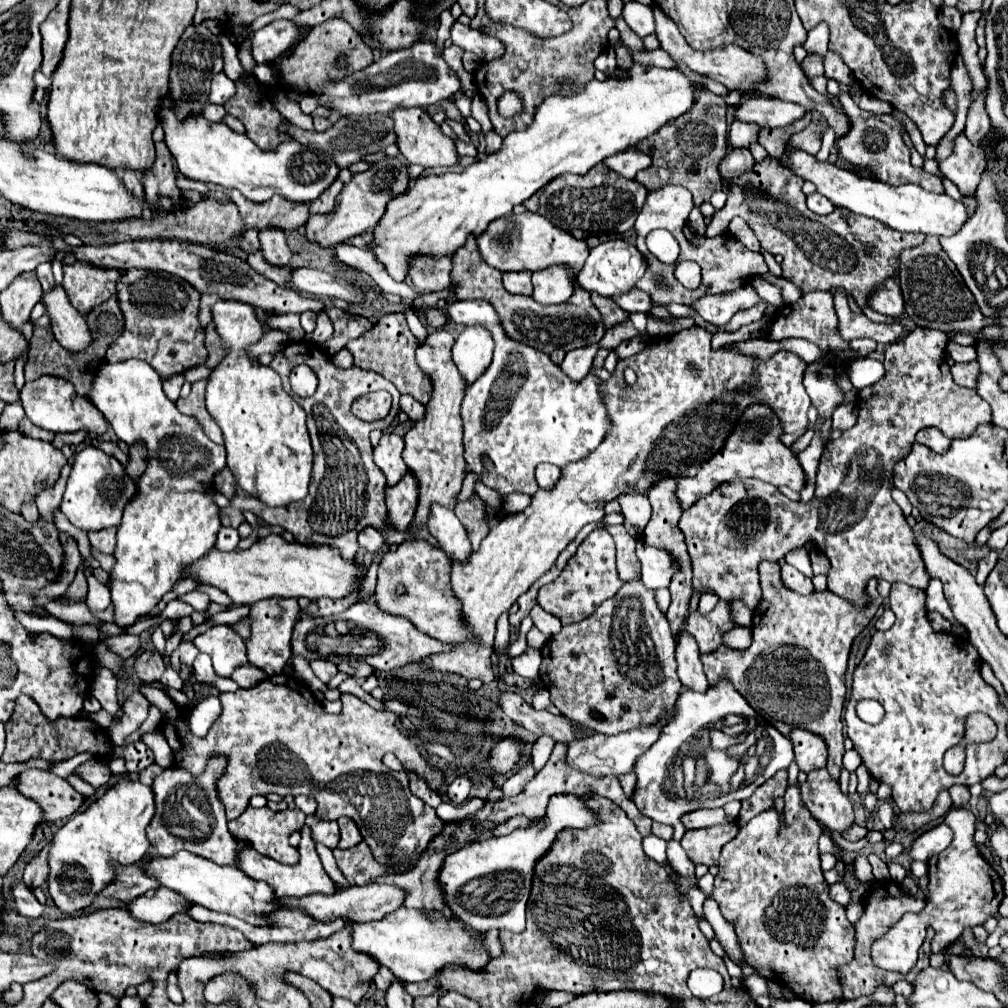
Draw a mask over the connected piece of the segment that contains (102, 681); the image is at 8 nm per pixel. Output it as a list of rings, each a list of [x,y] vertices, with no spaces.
[[[100,668],[100,672],[92,678],[90,690],[92,690],[92,696],[98,698],[104,710],[108,710],[110,714],[118,712],[120,706],[116,700],[116,678],[108,668]]]

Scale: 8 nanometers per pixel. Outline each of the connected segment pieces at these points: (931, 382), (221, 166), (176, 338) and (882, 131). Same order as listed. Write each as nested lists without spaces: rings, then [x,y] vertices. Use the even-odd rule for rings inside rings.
[[[916,326],[906,338],[896,344],[890,344],[886,350],[884,368],[886,374],[872,386],[866,386],[858,392],[858,422],[854,428],[842,432],[842,436],[824,446],[824,454],[820,460],[816,480],[816,496],[810,504],[792,502],[772,484],[754,484],[746,488],[744,484],[728,482],[720,484],[714,492],[700,498],[692,508],[684,510],[678,528],[686,536],[688,554],[692,558],[694,578],[692,586],[698,592],[716,592],[720,600],[732,602],[740,600],[744,604],[756,606],[760,602],[760,576],[758,564],[762,560],[778,562],[788,552],[796,550],[796,542],[812,540],[830,560],[832,568],[828,572],[828,590],[834,594],[854,602],[866,602],[866,584],[870,578],[888,580],[888,582],[906,582],[910,586],[926,590],[930,576],[926,574],[924,562],[920,560],[918,546],[912,536],[912,528],[906,522],[900,506],[892,500],[892,466],[900,460],[918,430],[928,426],[938,426],[948,438],[968,438],[980,424],[992,422],[990,404],[976,392],[976,388],[958,386],[952,380],[950,366],[946,364],[944,348],[948,344],[948,336],[940,330],[920,328]]]
[[[164,98],[160,104],[160,126],[166,132],[166,146],[170,148],[178,170],[192,180],[220,184],[224,188],[240,188],[240,192],[254,202],[266,202],[272,194],[286,196],[294,202],[312,202],[338,176],[338,168],[330,156],[300,142],[280,144],[276,152],[260,150],[246,134],[230,130],[226,124],[208,122],[204,116],[186,116],[180,120],[172,108],[172,100]]]
[[[134,268],[122,274],[116,288],[126,328],[108,348],[108,362],[116,364],[138,358],[148,362],[162,378],[206,364],[208,350],[204,346],[204,328],[198,320],[198,290],[192,288],[192,284],[168,272]]]
[[[838,94],[844,112],[850,120],[850,130],[848,136],[840,136],[836,138],[834,146],[838,150],[838,156],[844,158],[846,162],[866,168],[872,178],[880,180],[880,182],[888,182],[892,186],[900,186],[900,184],[918,184],[928,192],[944,192],[942,180],[934,174],[928,174],[924,170],[916,170],[910,164],[910,148],[904,142],[904,134],[906,126],[896,120],[892,114],[874,114],[874,112],[866,112],[862,108],[858,108],[858,104],[848,96],[848,94]]]

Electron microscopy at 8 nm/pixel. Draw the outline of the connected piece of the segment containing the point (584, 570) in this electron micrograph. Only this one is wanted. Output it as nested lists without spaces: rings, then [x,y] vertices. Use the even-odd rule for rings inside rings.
[[[588,536],[578,546],[576,554],[568,560],[562,574],[554,582],[540,588],[538,604],[546,612],[560,618],[562,624],[566,626],[588,618],[604,600],[610,600],[610,596],[616,596],[616,592],[618,590],[614,590],[614,580],[598,580],[598,538]]]

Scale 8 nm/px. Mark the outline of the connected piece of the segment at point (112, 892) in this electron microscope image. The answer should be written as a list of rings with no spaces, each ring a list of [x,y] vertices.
[[[116,864],[116,880],[108,884],[108,888],[100,892],[100,896],[116,900],[132,900],[134,896],[140,896],[158,886],[160,884],[148,878],[140,868],[136,868],[136,864],[130,864],[128,868],[120,868],[120,864]]]

